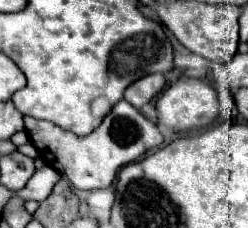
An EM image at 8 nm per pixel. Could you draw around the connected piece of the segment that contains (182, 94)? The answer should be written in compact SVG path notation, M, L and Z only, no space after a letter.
M178 76L156 100L158 124L172 132L188 132L192 128L204 128L218 116L218 92L206 78Z

